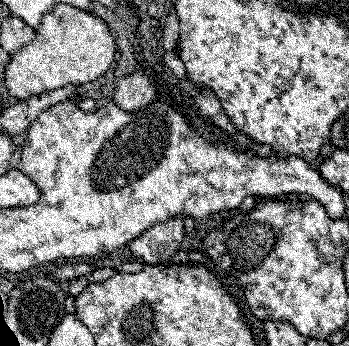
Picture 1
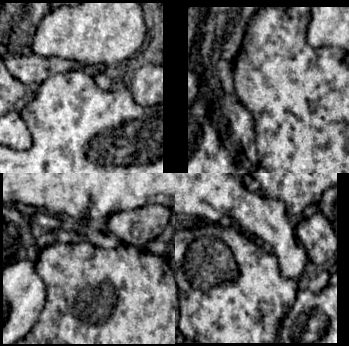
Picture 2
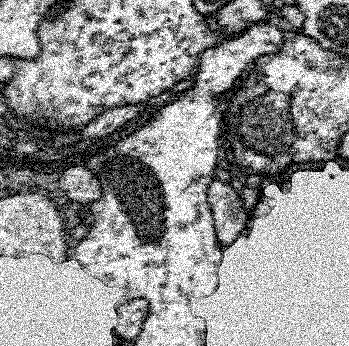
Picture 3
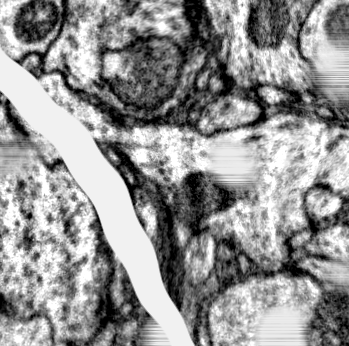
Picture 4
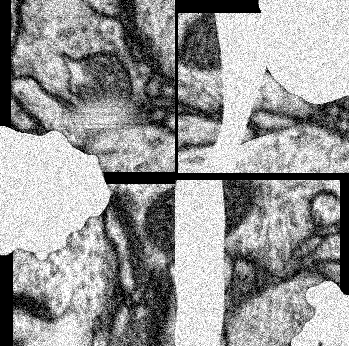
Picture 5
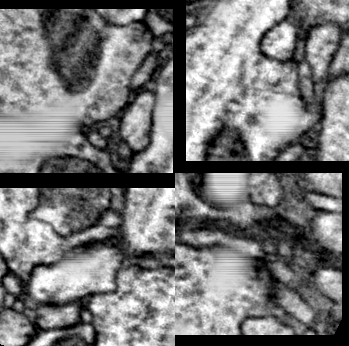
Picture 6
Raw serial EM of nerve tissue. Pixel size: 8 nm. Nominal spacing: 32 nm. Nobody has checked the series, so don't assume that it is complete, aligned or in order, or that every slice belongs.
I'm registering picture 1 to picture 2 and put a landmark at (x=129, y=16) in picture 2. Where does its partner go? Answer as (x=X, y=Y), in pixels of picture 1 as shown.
(x=88, y=34)

